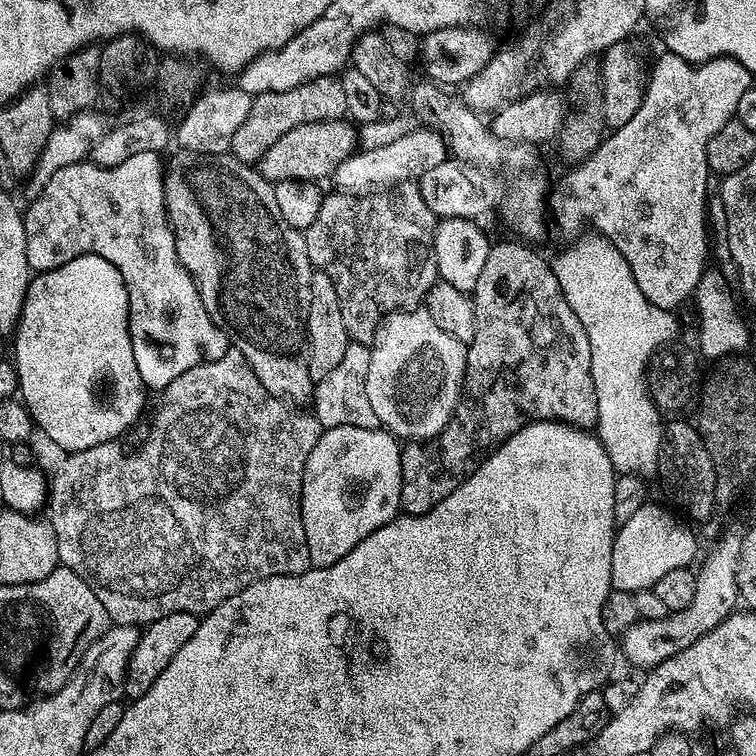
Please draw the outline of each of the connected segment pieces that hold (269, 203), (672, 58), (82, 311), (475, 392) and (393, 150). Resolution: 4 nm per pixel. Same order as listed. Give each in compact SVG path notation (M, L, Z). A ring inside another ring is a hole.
M176 150L166 160L164 205L182 266L186 266L192 275L202 302L214 308L216 304L219 319L233 337L237 336L234 346L242 350L246 362L250 362L254 374L258 374L258 382L262 382L274 398L293 406L307 405L313 399L314 389L308 345L308 307L314 269L310 254L306 254L303 231L290 226L282 218L273 181L267 180L253 165L242 163L228 152L203 156L197 152Z
M665 51L663 55L664 57L653 68L651 65L647 73L644 97L642 106L638 106L638 114L634 114L634 118L630 118L626 126L609 131L598 146L598 150L594 150L594 154L590 154L579 164L569 167L567 169L569 172L561 178L560 185L556 189L554 187L551 189L550 216L551 219L552 216L556 219L556 228L562 235L572 236L568 238L579 237L583 233L580 231L583 230L584 224L593 224L596 227L593 229L599 235L606 237L620 251L622 258L626 258L634 274L634 282L638 282L638 290L642 290L642 294L646 294L646 298L654 302L654 306L676 310L679 304L684 304L691 296L693 299L697 295L702 274L710 266L710 260L708 260L708 179L710 179L710 173L706 146L710 146L710 138L714 138L714 134L718 134L718 130L722 130L722 126L726 126L726 122L730 122L735 117L738 101L742 99L742 94L746 94L748 88L753 87L754 78L746 70L746 66L742 66L737 60L732 60L728 56L714 56L704 64L689 64L687 60L678 58L678 54L673 52Z
M75 256L70 262L66 262L54 270L33 275L28 282L28 289L24 295L20 321L14 329L15 336L16 356L14 355L14 363L18 370L18 382L20 383L19 399L28 409L28 413L32 415L33 425L39 431L41 428L61 448L61 453L81 452L82 450L90 450L90 446L119 441L121 439L119 436L139 418L140 411L144 408L146 389L142 382L142 374L138 374L138 362L134 362L134 346L128 329L128 291L120 271L110 262L106 262L106 258L101 256Z
M508 242L506 244L493 243L486 254L486 263L482 266L482 275L474 289L476 302L476 321L478 330L474 330L472 343L467 345L468 357L466 358L466 370L464 371L464 387L460 398L460 404L456 413L452 415L452 421L442 430L434 442L408 442L403 445L400 457L402 458L402 494L400 495L401 509L407 515L421 516L426 514L442 498L454 494L474 470L478 470L481 462L491 456L501 444L504 444L520 428L532 424L535 420L558 420L561 424L570 424L573 428L591 429L598 418L598 394L594 394L594 378L590 370L590 338L586 338L586 330L582 322L578 322L578 314L570 310L570 302L566 302L566 294L562 294L562 286L558 286L558 278L554 274L551 263L543 260L532 248L526 248L522 244Z
M427 126L413 127L406 134L378 146L374 150L357 150L340 163L334 173L335 187L342 192L367 194L391 188L407 180L419 181L426 170L438 166L446 158L446 141L436 129Z

